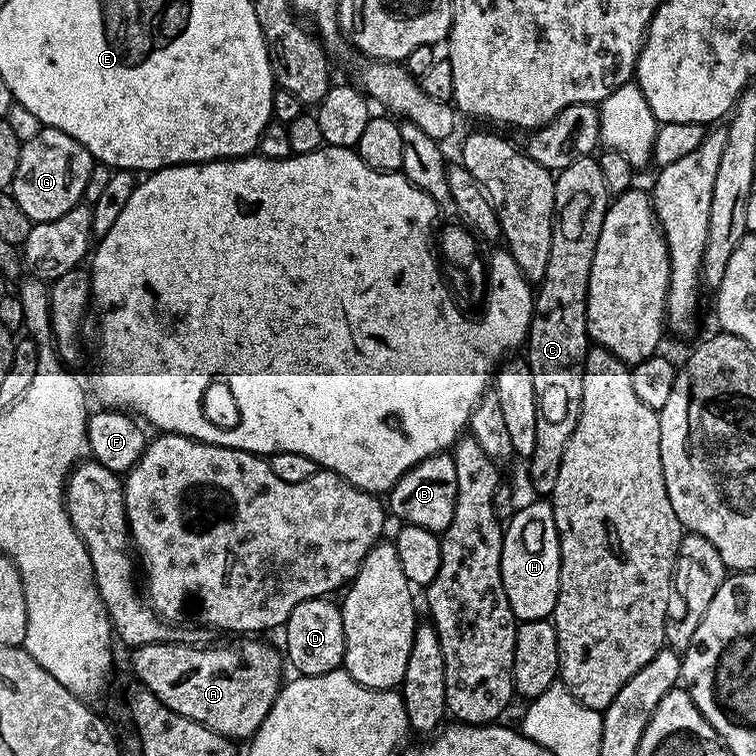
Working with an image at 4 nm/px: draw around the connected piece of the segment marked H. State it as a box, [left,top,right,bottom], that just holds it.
[500,498,560,622]

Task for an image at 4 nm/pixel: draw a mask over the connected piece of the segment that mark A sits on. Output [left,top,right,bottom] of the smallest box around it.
[132,638,283,742]

